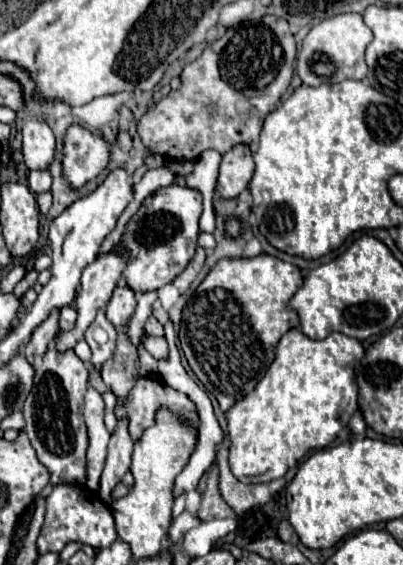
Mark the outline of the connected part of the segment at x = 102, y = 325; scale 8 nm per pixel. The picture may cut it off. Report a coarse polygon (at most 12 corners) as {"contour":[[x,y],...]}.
{"contour":[[98,310],[84,340],[92,350],[88,366],[102,370],[112,356],[116,328]]}

